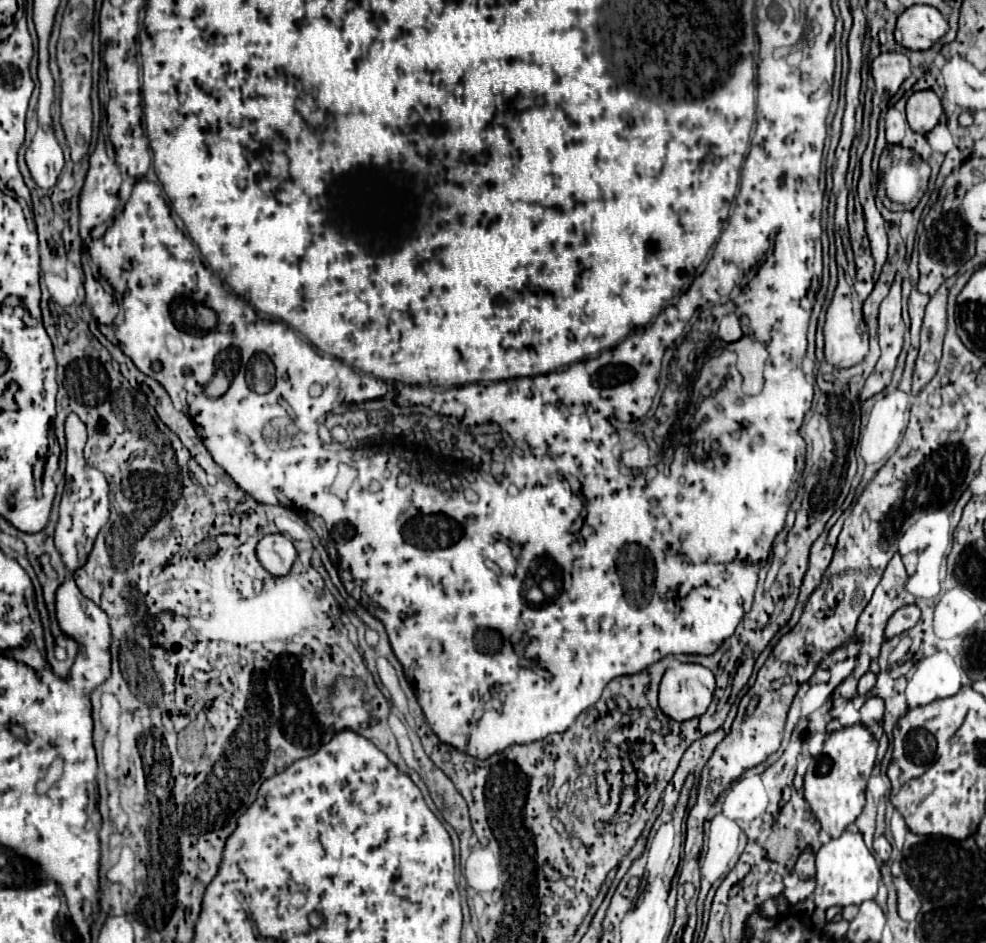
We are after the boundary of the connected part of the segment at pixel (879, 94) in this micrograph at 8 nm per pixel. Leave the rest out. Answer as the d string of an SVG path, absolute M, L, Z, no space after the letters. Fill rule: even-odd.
M881 53L871 63L871 75L875 79L873 119L877 119L901 83L911 75L909 59L903 53Z

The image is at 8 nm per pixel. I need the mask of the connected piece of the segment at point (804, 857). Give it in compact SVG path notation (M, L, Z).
M805 849L795 865L795 873L801 879L813 879L815 877L815 855L811 849Z

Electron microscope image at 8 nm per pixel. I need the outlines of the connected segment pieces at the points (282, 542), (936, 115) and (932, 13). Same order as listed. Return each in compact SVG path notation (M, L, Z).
M275 533L265 535L257 543L257 559L263 565L265 571L269 571L273 577L283 577L291 571L291 565L297 557L297 551L289 537Z
M917 91L907 99L907 123L915 133L929 133L941 119L941 99L933 91Z
M913 5L897 19L895 39L911 51L925 51L949 31L945 17L931 5Z

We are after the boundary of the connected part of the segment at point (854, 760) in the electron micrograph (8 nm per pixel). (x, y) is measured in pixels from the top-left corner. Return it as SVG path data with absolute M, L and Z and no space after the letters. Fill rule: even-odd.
M857 723L853 727L829 733L821 755L815 757L815 765L809 765L803 779L803 795L813 817L821 823L821 829L827 831L829 837L839 837L847 829L847 825L851 825L859 817L865 805L865 785L875 765L875 755L875 737L865 725Z

